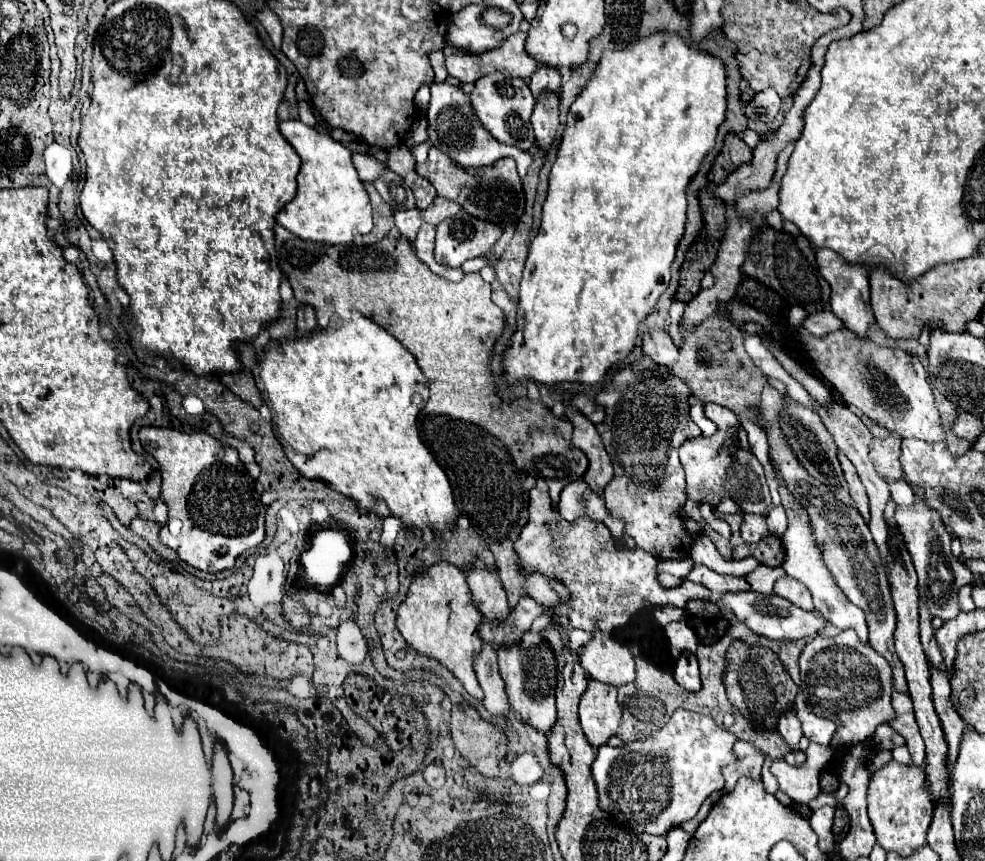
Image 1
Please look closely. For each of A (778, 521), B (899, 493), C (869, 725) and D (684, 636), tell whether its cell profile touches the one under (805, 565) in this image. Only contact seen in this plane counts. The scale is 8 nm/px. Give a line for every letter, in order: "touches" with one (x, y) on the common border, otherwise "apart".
A: touches (786, 518)
B: apart
C: touches (856, 634)
D: apart

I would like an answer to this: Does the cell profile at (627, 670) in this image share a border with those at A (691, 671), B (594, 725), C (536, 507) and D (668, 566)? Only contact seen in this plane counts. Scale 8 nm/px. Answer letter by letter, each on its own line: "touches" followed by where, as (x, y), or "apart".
A: apart
B: touches (603, 683)
C: touches (602, 632)
D: apart

